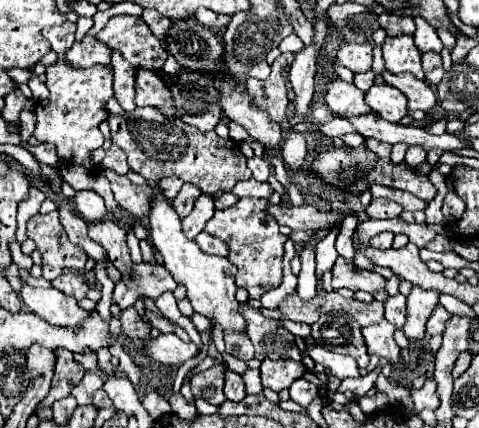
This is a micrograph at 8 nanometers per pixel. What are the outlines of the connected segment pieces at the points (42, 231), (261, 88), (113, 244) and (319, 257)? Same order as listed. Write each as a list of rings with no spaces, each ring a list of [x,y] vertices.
[[[51,211],[47,215],[37,213],[27,223],[27,235],[37,243],[37,251],[43,255],[43,277],[53,281],[63,275],[63,269],[83,269],[87,263],[87,255],[81,247],[73,245],[65,237],[65,229],[59,221],[59,211]]]
[[[283,53],[275,63],[271,65],[271,75],[265,81],[249,79],[253,105],[267,111],[271,121],[283,123],[287,119],[287,107],[289,107],[289,91],[285,87],[287,73],[295,61],[295,53]]]
[[[97,221],[97,225],[89,225],[89,237],[99,243],[109,259],[113,261],[113,265],[125,275],[125,277],[133,277],[133,261],[129,257],[129,247],[125,243],[125,229],[121,229],[115,221]]]
[[[338,222],[323,239],[317,241],[315,245],[316,275],[318,281],[322,282],[323,273],[329,271],[337,259],[337,249],[335,249],[335,239],[340,232],[341,223]]]

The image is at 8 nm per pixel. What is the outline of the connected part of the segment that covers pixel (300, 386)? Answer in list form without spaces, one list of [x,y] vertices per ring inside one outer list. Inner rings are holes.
[[[297,379],[291,387],[289,387],[291,399],[303,407],[307,407],[315,397],[317,397],[317,385],[309,383],[307,379]]]

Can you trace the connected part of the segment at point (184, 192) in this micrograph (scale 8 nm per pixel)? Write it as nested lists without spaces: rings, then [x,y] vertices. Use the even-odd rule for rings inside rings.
[[[191,183],[183,185],[179,195],[173,199],[173,209],[179,213],[179,217],[187,217],[191,213],[199,195],[201,195],[201,191],[195,185],[191,185]]]

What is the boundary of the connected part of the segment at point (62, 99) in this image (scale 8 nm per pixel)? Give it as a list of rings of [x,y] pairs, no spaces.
[[[65,21],[57,27],[45,27],[41,33],[51,43],[53,51],[57,51],[59,59],[53,67],[47,67],[45,85],[49,87],[49,97],[37,103],[37,125],[33,137],[43,143],[53,143],[63,163],[81,165],[97,175],[97,165],[91,161],[91,155],[95,149],[103,147],[99,123],[109,117],[105,103],[109,97],[113,97],[113,69],[103,65],[97,65],[95,69],[75,69],[65,61],[65,51],[75,41],[75,23],[71,21]]]

